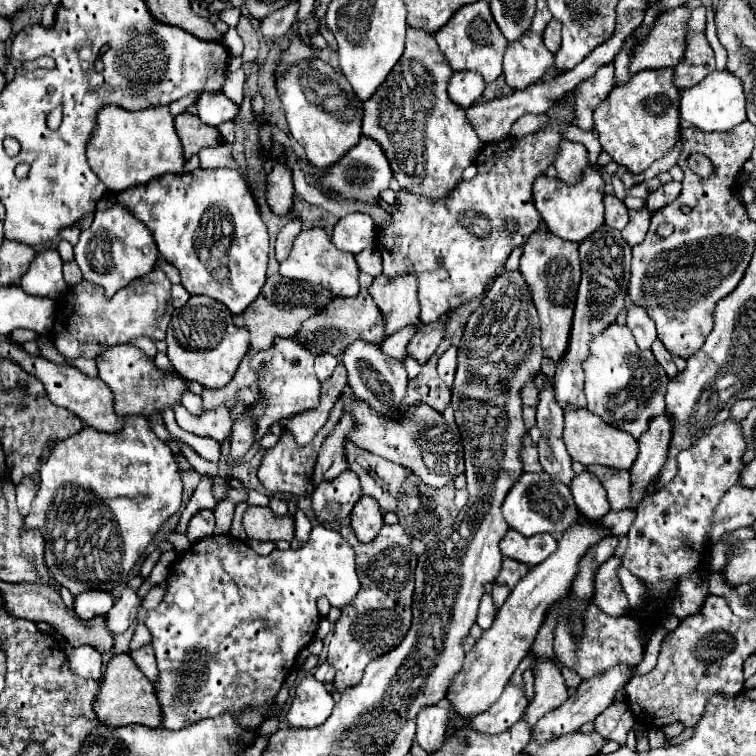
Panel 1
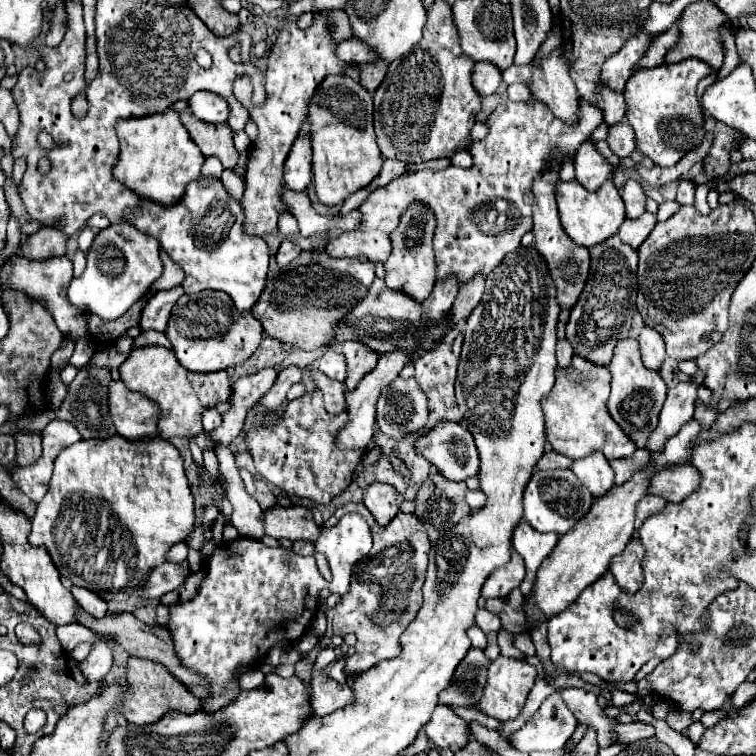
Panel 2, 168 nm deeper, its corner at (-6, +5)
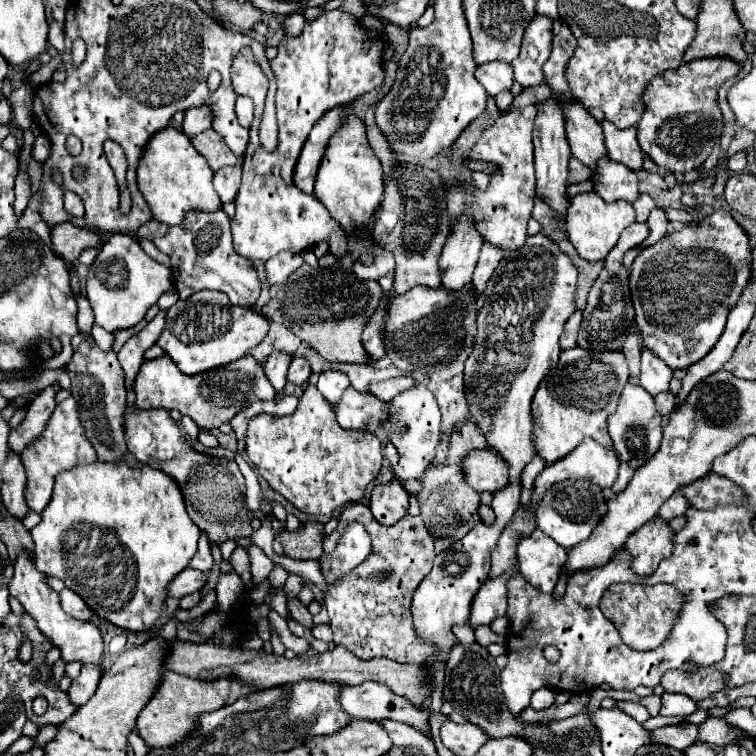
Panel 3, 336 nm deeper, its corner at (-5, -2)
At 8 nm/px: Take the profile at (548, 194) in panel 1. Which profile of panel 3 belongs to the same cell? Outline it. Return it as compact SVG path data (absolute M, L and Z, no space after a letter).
M583 192L571 198L571 204L565 216L565 230L577 254L589 262L597 262L597 260L605 260L609 250L617 244L621 232L633 222L635 222L635 210L629 202L611 202L609 204L595 192Z

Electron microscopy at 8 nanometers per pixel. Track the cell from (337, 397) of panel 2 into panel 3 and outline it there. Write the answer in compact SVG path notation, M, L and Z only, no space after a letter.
M347 388L341 404L337 404L335 408L335 414L341 428L377 432L377 428L383 426L385 420L389 420L389 410L391 402L383 402L373 394Z

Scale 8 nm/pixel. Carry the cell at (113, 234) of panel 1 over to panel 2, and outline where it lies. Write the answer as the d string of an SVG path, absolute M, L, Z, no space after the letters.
M126 221L102 229L94 237L86 259L86 271L78 279L72 279L68 287L68 299L74 307L96 313L106 321L122 317L122 313L126 313L144 295L144 291L162 275L158 239L140 233L134 225Z

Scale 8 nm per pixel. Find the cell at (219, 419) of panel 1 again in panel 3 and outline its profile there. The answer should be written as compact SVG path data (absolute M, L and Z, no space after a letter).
M271 352L265 362L265 372L275 390L283 390L287 384L287 368L293 356L289 352Z

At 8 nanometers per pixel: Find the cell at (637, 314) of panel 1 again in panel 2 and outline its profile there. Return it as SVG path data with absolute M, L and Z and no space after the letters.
M644 325L638 341L640 341L640 353L642 353L644 365L650 367L650 369L658 369L660 363L664 361L664 357L666 357L662 335L654 327Z

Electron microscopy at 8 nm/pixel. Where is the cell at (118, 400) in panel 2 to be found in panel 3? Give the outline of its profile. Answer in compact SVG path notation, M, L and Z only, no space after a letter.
M127 408L127 422L125 422L125 442L129 444L129 452L141 462L147 464L151 468L157 468L161 472L165 472L167 476L171 476L177 486L181 488L185 506L187 506L187 514L189 518L209 536L209 542L215 546L221 546L225 540L235 540L235 538L245 538L253 534L251 528L251 516L253 512L247 508L245 504L245 478L237 466L235 460L227 460L227 458L215 458L203 452L193 450L193 446L185 440L185 436L181 434L177 422L171 420L167 410L133 410Z

